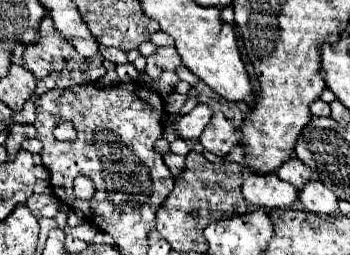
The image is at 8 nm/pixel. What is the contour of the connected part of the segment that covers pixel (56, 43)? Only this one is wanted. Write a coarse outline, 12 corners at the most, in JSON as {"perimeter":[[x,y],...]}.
{"perimeter":[[45,16],[39,38],[25,48],[25,68],[35,78],[53,70],[89,70],[103,56],[83,58],[59,40]]}

